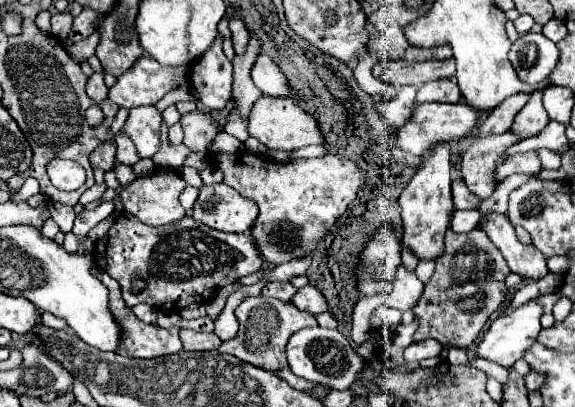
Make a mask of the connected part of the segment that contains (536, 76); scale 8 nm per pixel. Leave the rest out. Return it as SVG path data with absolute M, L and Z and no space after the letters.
M528 32L512 44L510 62L522 82L538 84L548 78L558 64L558 48L542 34Z

